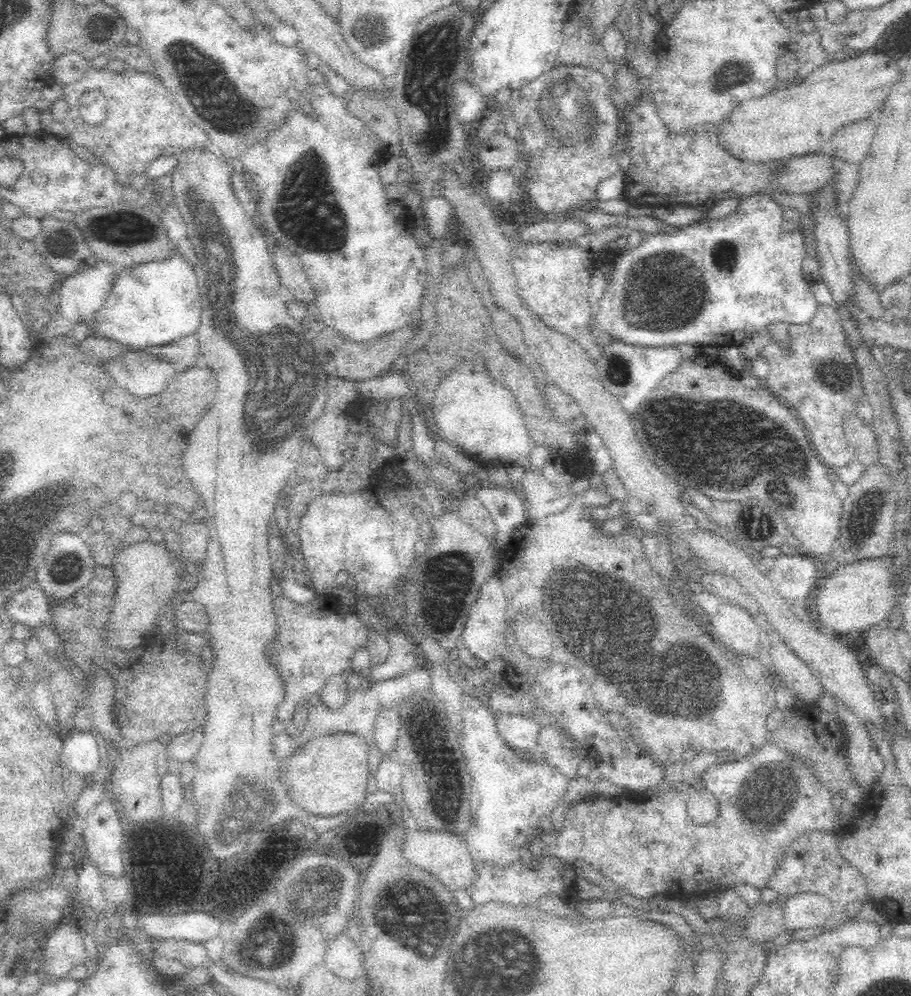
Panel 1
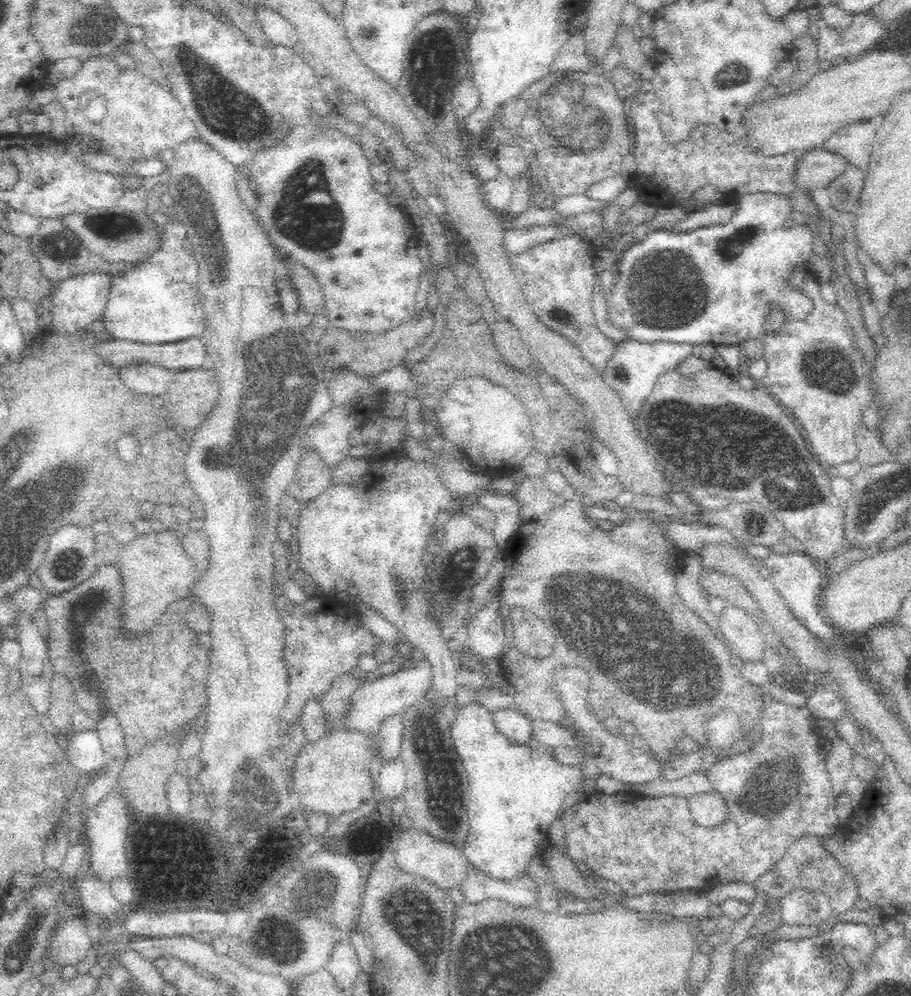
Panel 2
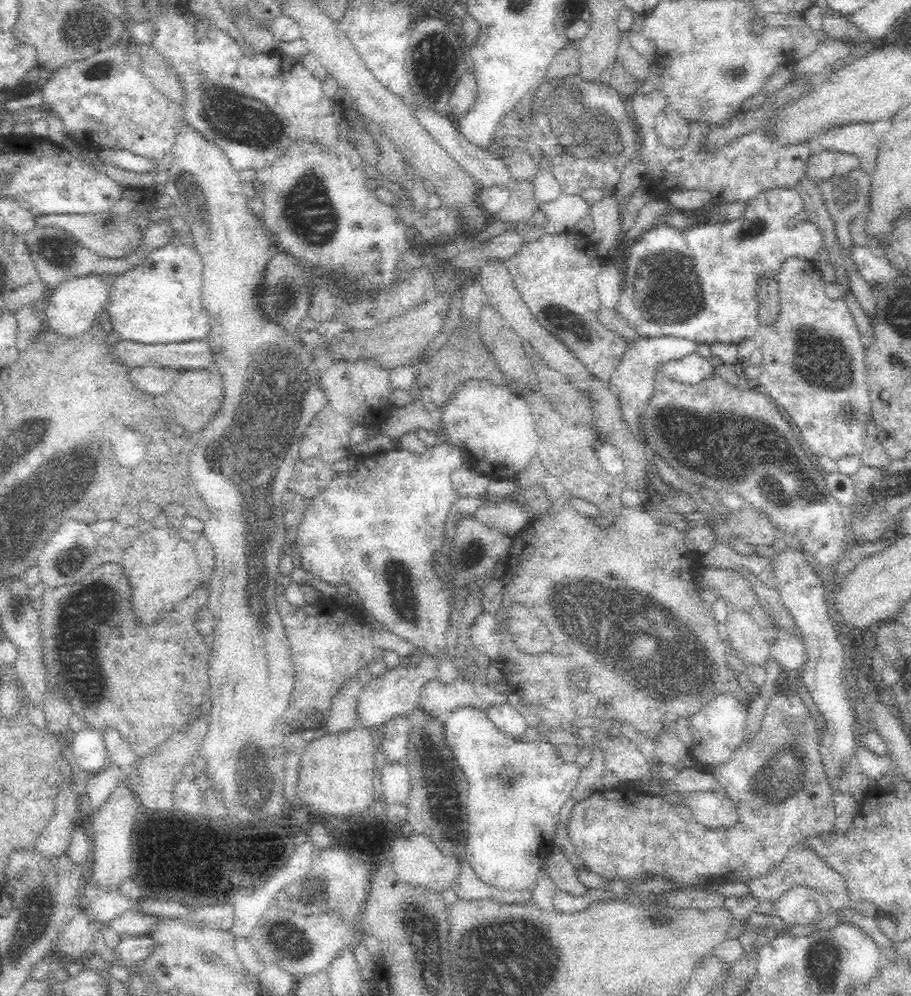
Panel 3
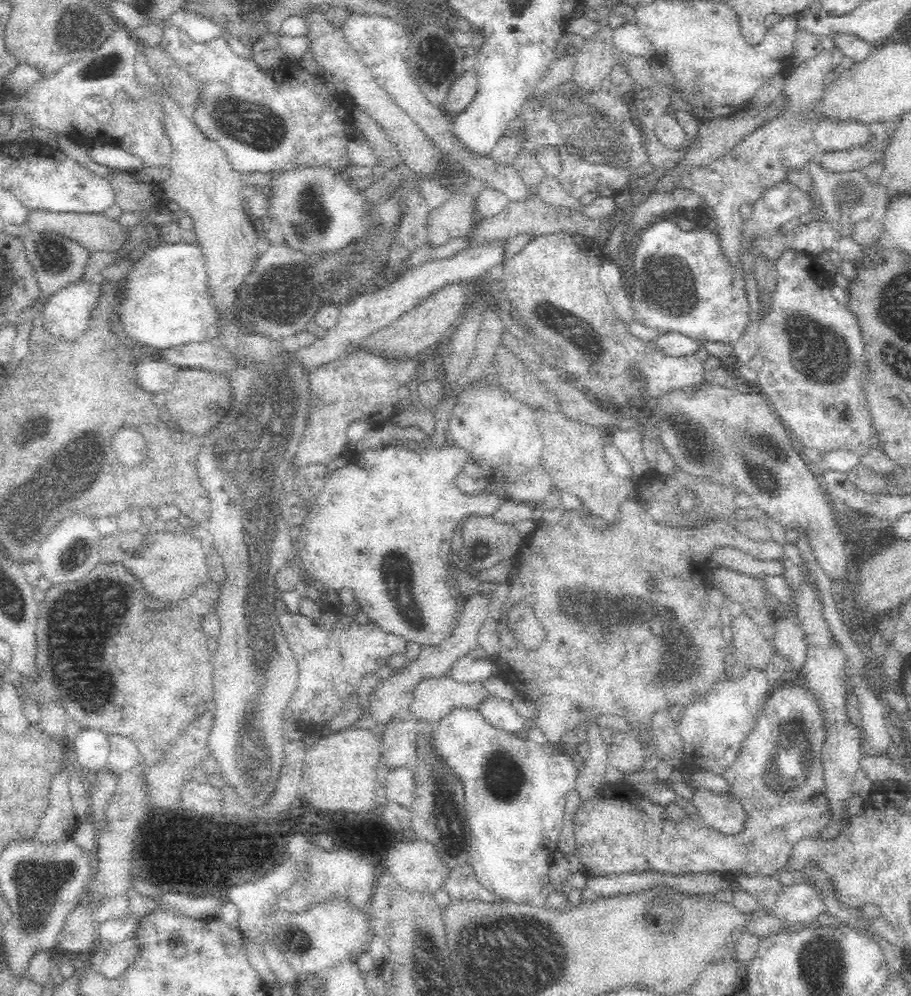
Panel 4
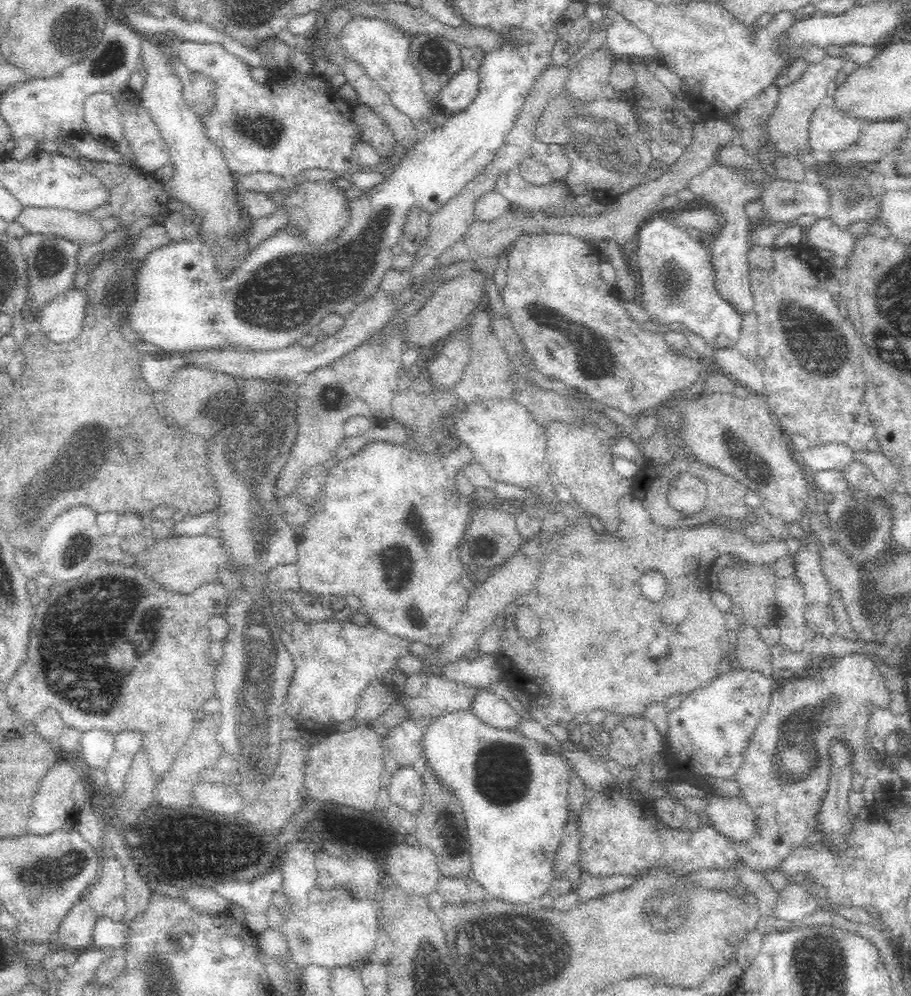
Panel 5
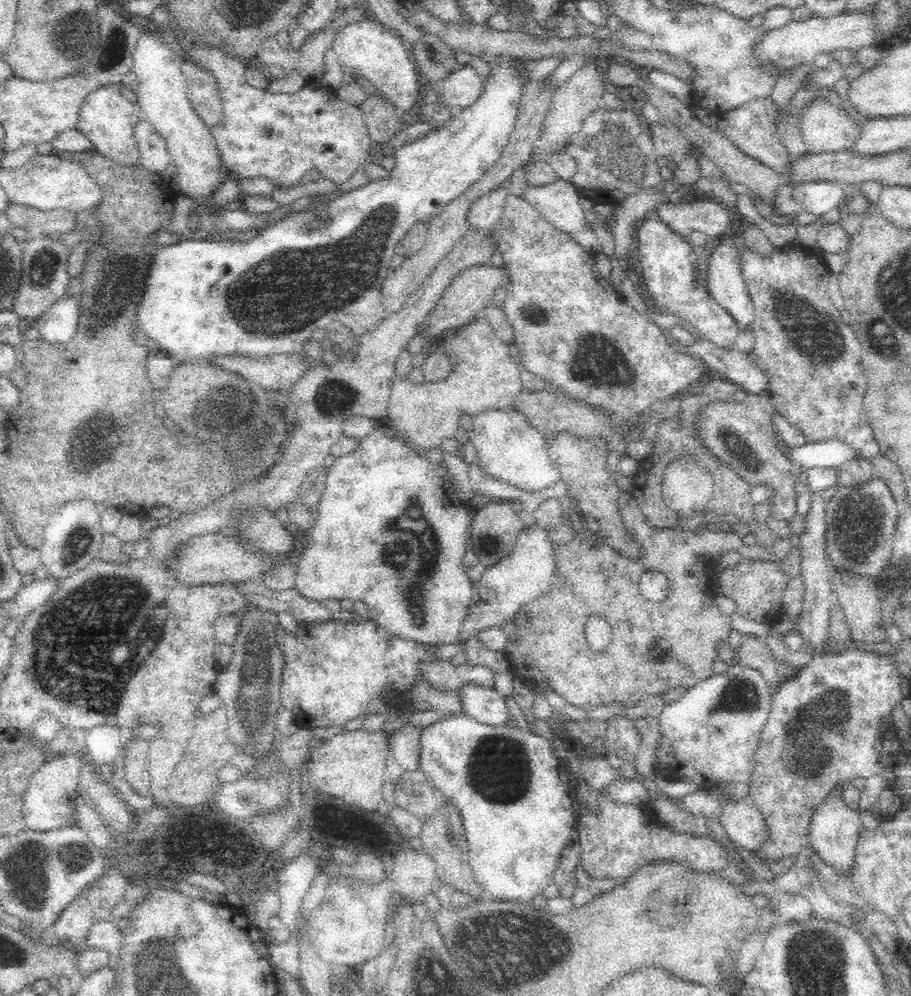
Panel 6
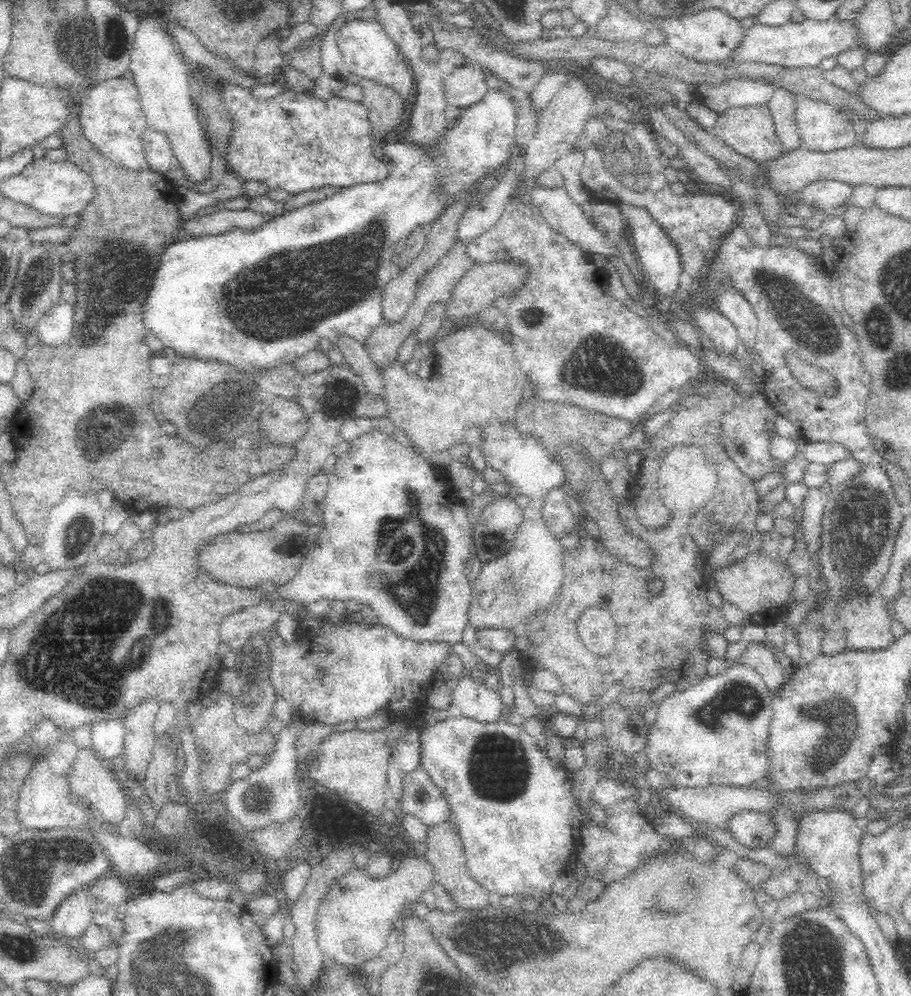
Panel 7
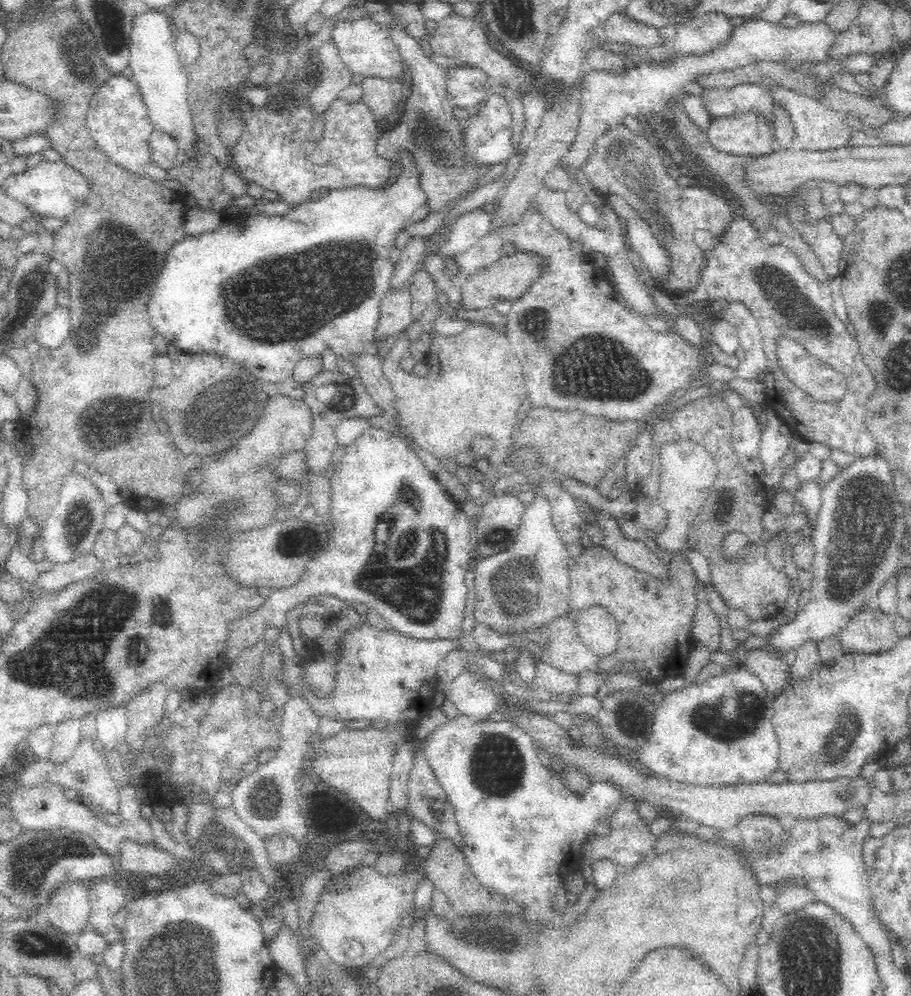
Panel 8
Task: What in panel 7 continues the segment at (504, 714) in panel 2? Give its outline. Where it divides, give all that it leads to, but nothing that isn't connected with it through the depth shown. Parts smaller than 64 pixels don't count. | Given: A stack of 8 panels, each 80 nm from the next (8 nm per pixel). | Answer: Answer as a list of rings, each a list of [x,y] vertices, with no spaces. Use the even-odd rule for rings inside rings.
[[[463,678],[454,688],[449,702],[460,708],[462,716],[481,723],[504,720],[504,703],[498,690],[489,689],[482,681]]]

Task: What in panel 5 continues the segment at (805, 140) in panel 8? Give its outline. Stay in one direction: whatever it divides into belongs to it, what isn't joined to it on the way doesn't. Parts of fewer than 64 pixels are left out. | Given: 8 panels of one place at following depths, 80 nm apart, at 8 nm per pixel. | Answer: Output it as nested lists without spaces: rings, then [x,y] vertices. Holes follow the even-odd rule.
[[[826,103],[813,116],[811,145],[814,150],[832,154],[855,145],[864,130],[864,122],[844,115]]]

